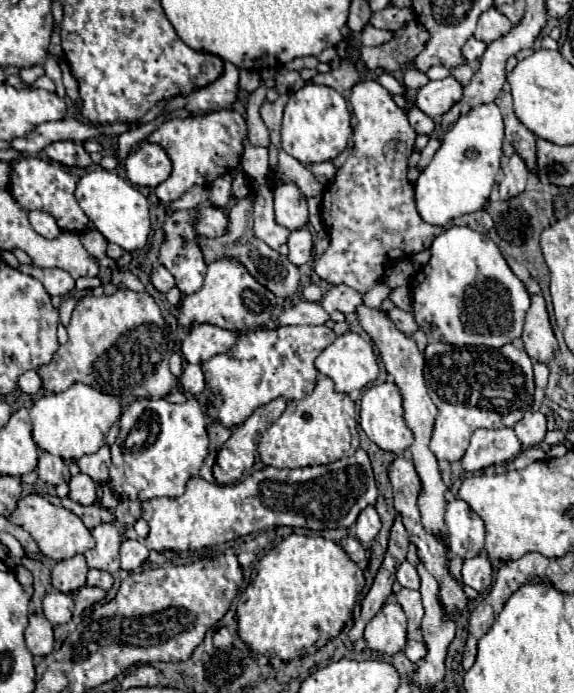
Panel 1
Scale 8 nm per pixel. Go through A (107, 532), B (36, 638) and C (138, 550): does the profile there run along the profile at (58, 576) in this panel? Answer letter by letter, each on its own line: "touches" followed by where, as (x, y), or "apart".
A: touches (86, 561)
B: apart
C: apart

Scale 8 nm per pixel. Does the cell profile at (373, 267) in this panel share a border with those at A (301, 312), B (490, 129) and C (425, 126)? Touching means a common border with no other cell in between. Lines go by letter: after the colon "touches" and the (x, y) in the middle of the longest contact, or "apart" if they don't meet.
A: apart
B: touches (419, 212)
C: touches (410, 123)

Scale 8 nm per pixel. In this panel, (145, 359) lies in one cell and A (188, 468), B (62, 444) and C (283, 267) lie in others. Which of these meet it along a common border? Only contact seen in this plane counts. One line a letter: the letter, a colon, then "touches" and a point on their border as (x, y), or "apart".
A: touches (148, 398)
B: touches (87, 385)
C: apart

